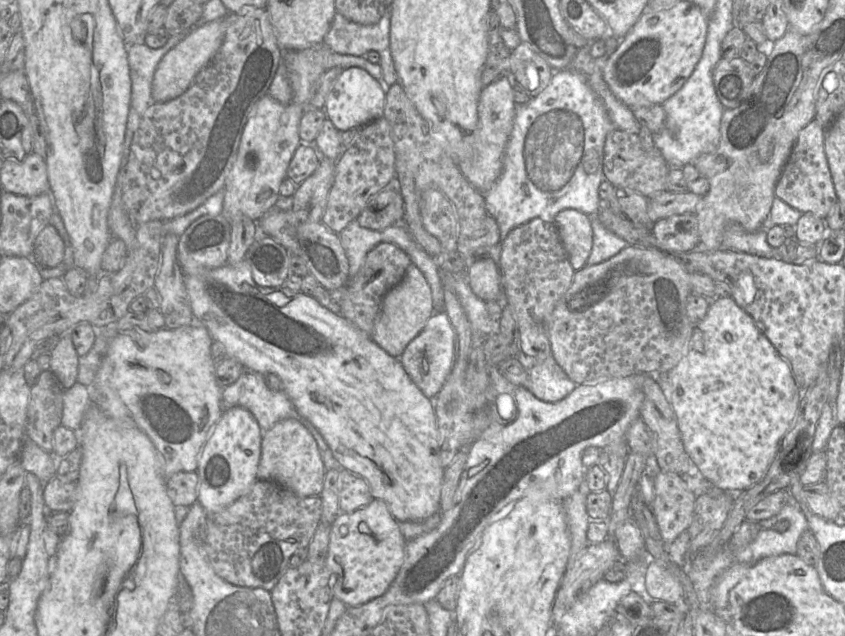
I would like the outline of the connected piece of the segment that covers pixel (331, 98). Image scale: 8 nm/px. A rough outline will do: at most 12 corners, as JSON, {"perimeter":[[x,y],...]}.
{"perimeter":[[344,69],[325,102],[341,132],[383,117],[386,87]]}

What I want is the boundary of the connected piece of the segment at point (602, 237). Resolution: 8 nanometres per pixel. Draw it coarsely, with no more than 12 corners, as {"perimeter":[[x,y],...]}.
{"perimeter":[[591,218],[593,245],[588,266],[610,259],[629,245]]}

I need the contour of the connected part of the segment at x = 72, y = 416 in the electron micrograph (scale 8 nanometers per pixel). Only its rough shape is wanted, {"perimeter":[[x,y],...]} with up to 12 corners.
{"perimeter":[[89,387],[64,389],[61,425],[79,432]]}

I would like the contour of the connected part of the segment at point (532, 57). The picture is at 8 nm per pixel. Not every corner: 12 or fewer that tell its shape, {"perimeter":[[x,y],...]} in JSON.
{"perimeter":[[529,44],[511,53],[510,73],[535,98],[554,70]]}

